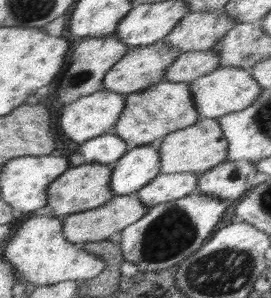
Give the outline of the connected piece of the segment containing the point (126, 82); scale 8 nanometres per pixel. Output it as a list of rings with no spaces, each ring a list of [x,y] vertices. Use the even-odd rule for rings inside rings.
[[[163,40],[157,41],[152,45],[130,47],[127,54],[106,72],[103,80],[103,89],[127,95],[161,83],[165,80],[167,67],[170,67],[180,54],[181,51],[179,49],[170,47]]]

